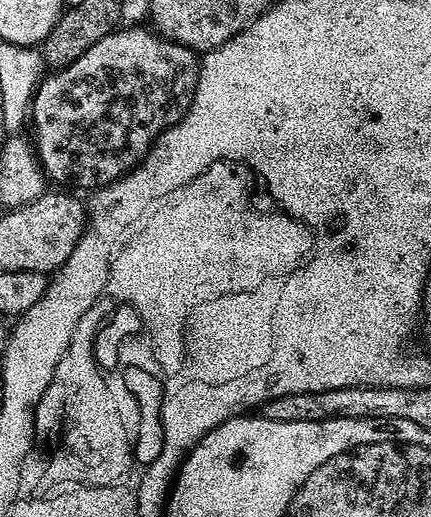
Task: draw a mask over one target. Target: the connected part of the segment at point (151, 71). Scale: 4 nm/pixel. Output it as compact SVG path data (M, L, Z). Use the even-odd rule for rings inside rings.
M150 26L125 27L101 37L93 49L85 49L85 53L67 67L42 76L35 88L29 114L30 126L35 126L33 150L36 156L41 149L55 149L61 145L69 135L71 121L79 119L79 115L111 113L117 119L127 119L123 121L127 127L137 129L139 121L147 121L153 113L153 103L159 101L159 91L139 91L149 89L149 85L163 85L167 93L171 91L171 97L179 95L179 116L184 119L187 115L199 80L200 56L192 47L175 43Z

